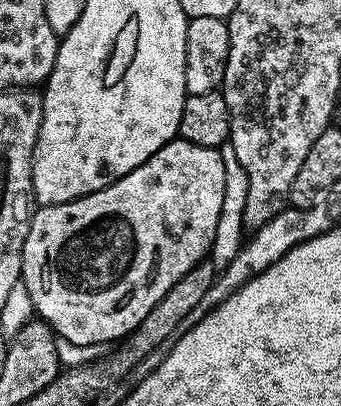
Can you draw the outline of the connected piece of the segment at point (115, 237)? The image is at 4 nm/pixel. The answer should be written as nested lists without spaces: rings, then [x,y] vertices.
[[[174,138],[149,161],[137,165],[125,177],[113,181],[105,189],[89,193],[80,199],[74,199],[68,203],[58,203],[58,205],[40,206],[32,214],[29,233],[25,237],[23,246],[23,274],[21,280],[28,286],[29,295],[32,298],[34,314],[43,319],[56,333],[59,339],[69,341],[73,345],[93,345],[99,347],[103,343],[111,343],[114,339],[123,341],[130,336],[132,331],[138,329],[141,321],[149,317],[149,309],[189,273],[197,264],[204,262],[208,258],[211,243],[215,240],[217,233],[217,221],[221,217],[221,201],[225,201],[225,161],[221,161],[221,153],[217,147],[206,147],[205,145],[193,145],[189,141],[181,138]]]

